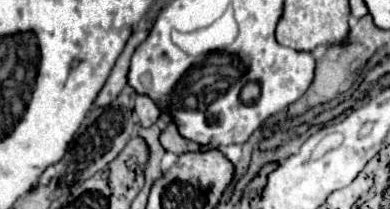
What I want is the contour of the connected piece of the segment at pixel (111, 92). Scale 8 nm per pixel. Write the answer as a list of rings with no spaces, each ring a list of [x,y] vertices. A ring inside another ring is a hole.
[[[141,32],[139,36],[131,36],[131,38],[127,40],[127,44],[125,44],[121,56],[117,58],[117,64],[113,66],[113,70],[111,70],[107,82],[105,82],[105,86],[101,88],[99,96],[95,98],[95,106],[107,106],[107,104],[111,104],[111,102],[119,96],[119,92],[125,88],[125,84],[127,84],[127,68],[129,68],[131,54],[133,54],[135,48],[145,40],[145,34],[147,34],[147,32]]]

